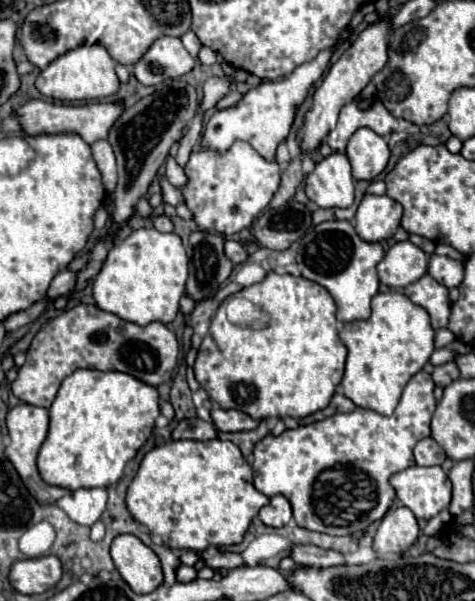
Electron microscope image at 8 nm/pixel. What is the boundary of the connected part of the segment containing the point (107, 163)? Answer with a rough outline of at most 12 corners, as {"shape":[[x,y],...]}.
{"shape":[[106,140],[92,144],[102,184],[114,190],[116,158]]}

